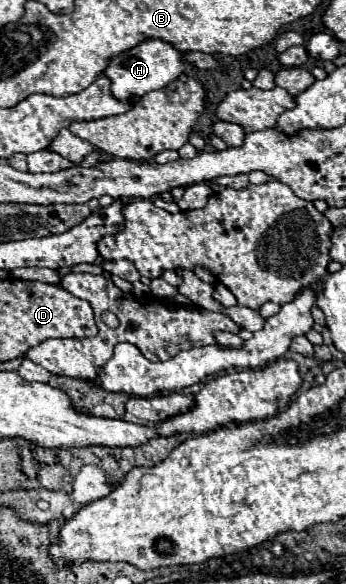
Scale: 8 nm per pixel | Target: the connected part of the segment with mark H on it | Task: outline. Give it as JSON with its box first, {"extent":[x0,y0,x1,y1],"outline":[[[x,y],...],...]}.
{"extent":[103,39,185,101],"outline":[[[149,39],[139,43],[137,47],[123,51],[115,57],[109,59],[109,65],[105,67],[103,75],[111,81],[111,95],[119,101],[139,101],[145,93],[157,91],[177,79],[185,71],[185,63],[181,63],[181,55],[173,45],[159,41],[159,39]]]}

